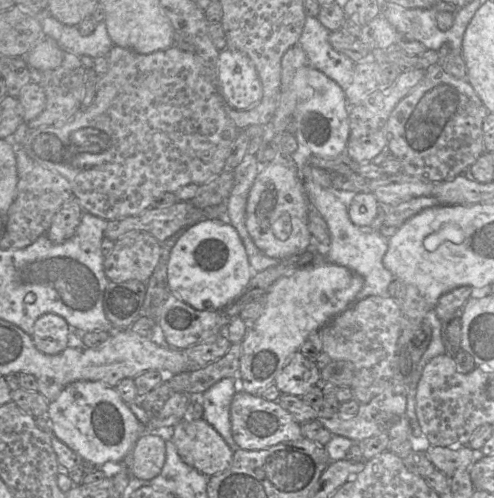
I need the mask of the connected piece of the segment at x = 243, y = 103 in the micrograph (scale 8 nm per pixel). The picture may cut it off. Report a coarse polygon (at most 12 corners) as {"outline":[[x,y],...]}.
{"outline":[[219,50],[216,89],[224,103],[246,110],[261,98],[252,61]]}

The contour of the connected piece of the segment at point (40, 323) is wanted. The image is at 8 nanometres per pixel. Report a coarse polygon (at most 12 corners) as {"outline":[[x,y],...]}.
{"outline":[[55,313],[38,317],[35,347],[54,355],[69,345],[70,326]]}

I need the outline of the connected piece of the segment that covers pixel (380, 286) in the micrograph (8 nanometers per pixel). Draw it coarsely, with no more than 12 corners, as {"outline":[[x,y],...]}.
{"outline":[[310,179],[310,206],[331,233],[326,261],[364,279],[355,302],[390,297],[389,239],[354,225],[347,199]]}

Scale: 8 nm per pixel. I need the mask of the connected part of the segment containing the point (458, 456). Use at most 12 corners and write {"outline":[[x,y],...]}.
{"outline":[[469,445],[430,446],[435,468],[451,478],[478,457]]}

